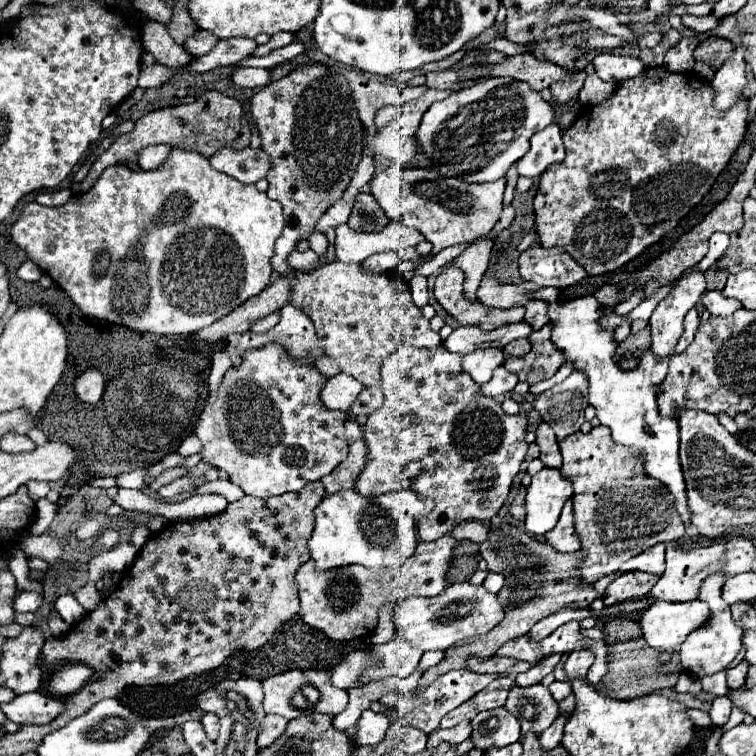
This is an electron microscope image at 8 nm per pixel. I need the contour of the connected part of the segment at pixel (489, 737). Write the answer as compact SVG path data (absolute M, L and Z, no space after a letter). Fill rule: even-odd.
M504 707L482 711L472 721L472 741L478 749L506 747L520 739L520 721Z

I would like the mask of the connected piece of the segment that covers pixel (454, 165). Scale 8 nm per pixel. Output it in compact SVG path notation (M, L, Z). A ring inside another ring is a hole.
M498 77L498 79L476 81L472 87L460 89L448 95L446 99L432 103L432 107L422 117L416 137L424 155L434 161L434 169L438 169L442 175L462 177L468 183L484 183L504 177L508 167L528 153L530 137L552 123L554 123L554 107L548 101L544 101L538 91L534 91L524 81Z

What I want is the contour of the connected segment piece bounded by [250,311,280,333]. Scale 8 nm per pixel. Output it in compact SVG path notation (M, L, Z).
M274 311L274 313L258 319L258 321L250 327L250 331L254 331L254 333L266 333L266 331L270 331L270 329L278 323L278 319L280 319L280 313Z

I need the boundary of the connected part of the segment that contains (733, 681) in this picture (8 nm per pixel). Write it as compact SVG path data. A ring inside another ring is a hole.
M742 661L740 665L736 665L736 667L728 669L728 671L726 671L726 675L728 675L728 689L730 689L730 691L734 691L734 689L744 687L746 673L748 673L748 665L746 665L744 661Z

